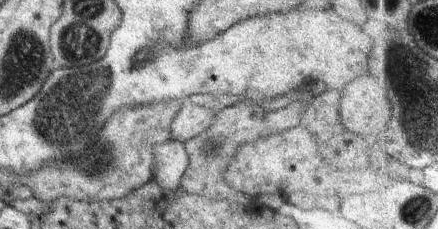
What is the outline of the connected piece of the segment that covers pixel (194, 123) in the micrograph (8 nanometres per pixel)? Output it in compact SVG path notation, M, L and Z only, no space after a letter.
M184 102L182 109L176 114L170 128L173 141L180 143L200 135L212 126L216 112L213 109L195 105L193 102Z

